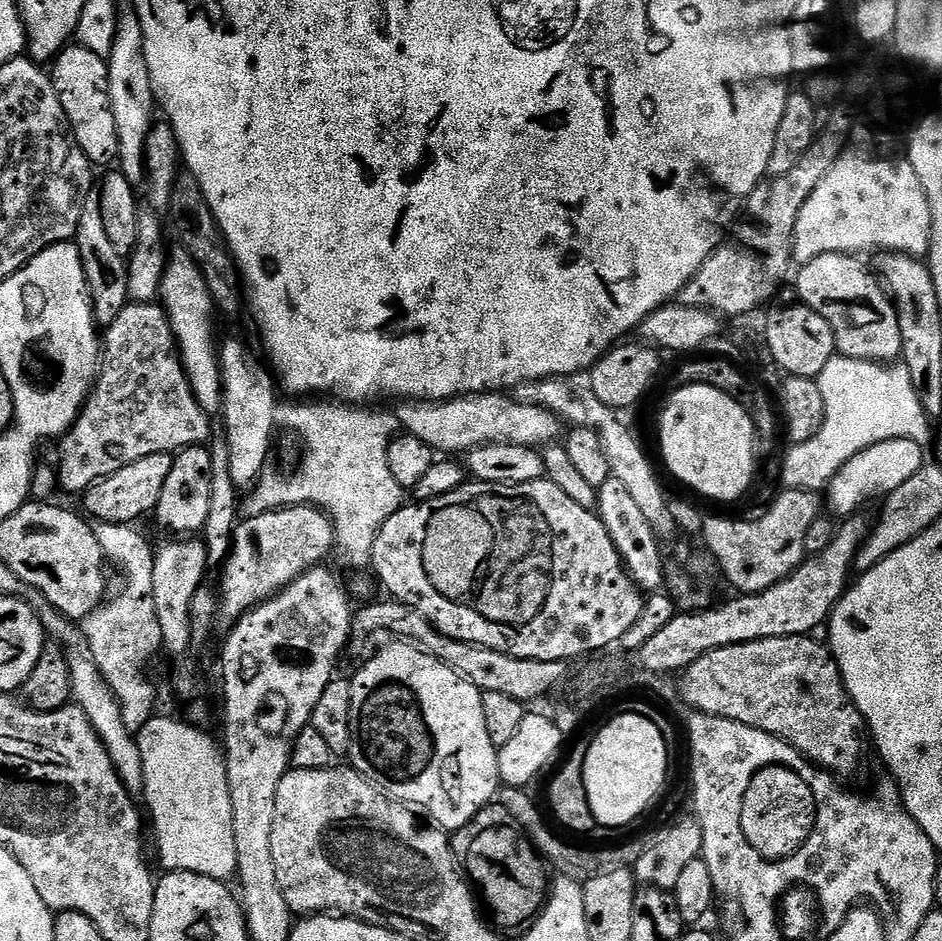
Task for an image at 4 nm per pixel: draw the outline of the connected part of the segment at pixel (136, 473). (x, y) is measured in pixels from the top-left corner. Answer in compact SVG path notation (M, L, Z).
M171 452L146 454L146 458L138 458L138 462L130 462L130 466L122 466L122 470L114 470L114 474L94 481L82 494L83 511L92 520L127 525L136 522L139 516L147 512L148 515L155 513L166 486L166 478L170 478L173 459Z

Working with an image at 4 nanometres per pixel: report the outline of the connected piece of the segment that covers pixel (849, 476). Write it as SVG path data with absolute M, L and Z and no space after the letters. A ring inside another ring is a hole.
M894 438L886 442L878 442L858 454L854 454L854 458L850 458L850 462L846 462L846 466L842 466L842 470L838 470L838 474L834 474L834 478L828 483L826 489L827 511L833 517L848 518L860 510L867 500L877 499L876 501L879 501L881 498L889 496L891 492L898 490L898 486L910 482L910 478L914 478L914 474L918 474L918 470L924 468L926 463L924 451L925 449L918 442L906 438Z

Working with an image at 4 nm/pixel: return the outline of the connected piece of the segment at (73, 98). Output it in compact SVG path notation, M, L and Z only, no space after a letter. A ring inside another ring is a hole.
M69 46L56 57L50 68L52 85L62 102L62 110L72 125L72 137L93 166L108 164L118 157L118 130L110 106L108 61L79 46ZM53 67L53 68L52 68Z

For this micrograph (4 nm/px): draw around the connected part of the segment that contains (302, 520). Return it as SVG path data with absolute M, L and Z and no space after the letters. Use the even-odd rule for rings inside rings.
M296 504L293 508L279 508L266 514L258 514L249 520L241 519L232 531L232 545L228 556L224 559L220 576L220 612L235 622L250 609L269 600L281 592L288 584L294 583L304 572L323 565L324 559L331 554L336 544L336 531L332 529L332 521L311 504Z

